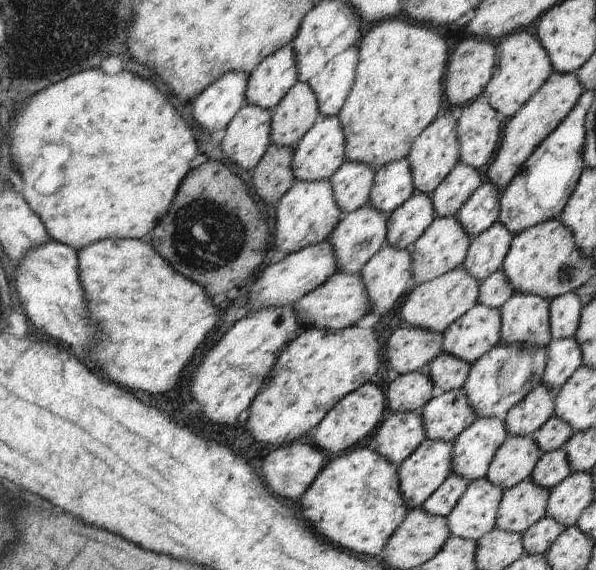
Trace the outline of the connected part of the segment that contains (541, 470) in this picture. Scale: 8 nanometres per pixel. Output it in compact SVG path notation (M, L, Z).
M558 449L552 452L543 452L543 455L537 460L529 479L541 487L552 489L558 483L561 483L571 471L564 449Z

